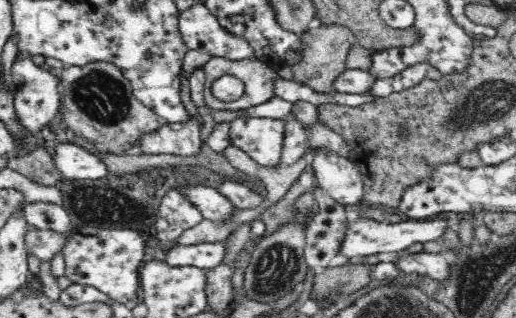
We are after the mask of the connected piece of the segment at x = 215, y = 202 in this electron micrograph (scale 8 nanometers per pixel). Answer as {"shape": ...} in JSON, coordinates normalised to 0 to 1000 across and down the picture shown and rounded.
{"shape":[[[384,582],[353,591],[353,610],[384,657],[391,679],[415,701],[446,695],[455,648],[419,591]]]}

